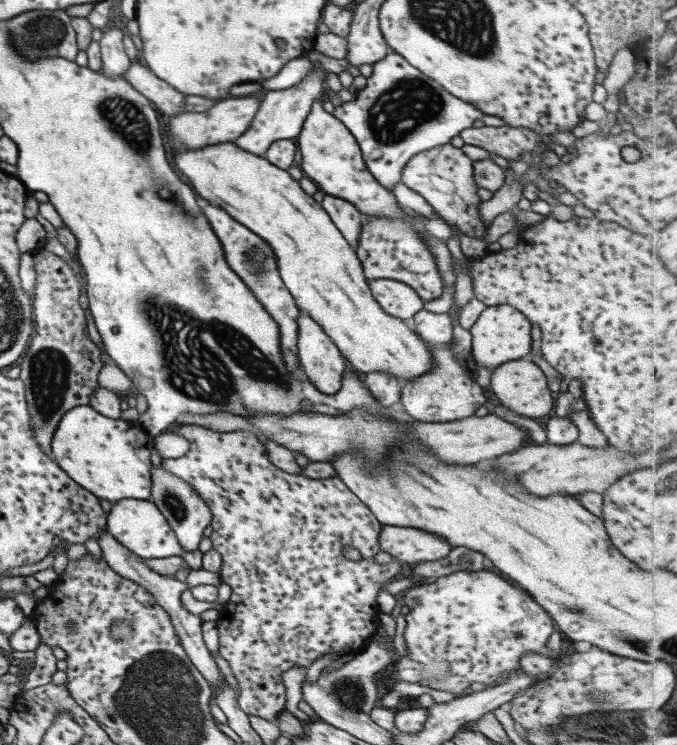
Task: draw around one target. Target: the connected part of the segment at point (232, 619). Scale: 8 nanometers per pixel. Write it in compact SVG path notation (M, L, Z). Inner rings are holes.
M175 424L166 432L182 435L189 443L189 450L181 458L162 460L164 472L170 472L170 474L174 474L174 478L180 478L182 482L186 482L192 490L201 494L206 506L210 508L213 532L209 538L212 541L213 549L220 553L223 560L219 572L220 580L222 584L225 582L232 590L230 599L220 609L216 623L219 630L220 656L229 662L240 688L237 703L246 714L264 718L266 721L276 722L282 710L286 709L284 706L286 704L286 689L284 688L284 683L282 683L282 673L285 670L296 665L308 668L318 657L330 651L341 652L340 656L349 652L356 654L356 652L371 643L371 638L377 632L378 625L380 625L378 620L380 610L377 605L378 593L386 584L394 580L402 568L402 562L394 558L388 564L376 564L373 561L373 556L381 551L379 534L384 524L378 522L378 518L374 517L374 514L342 483L339 477L323 479L322 481L317 479L307 480L302 476L298 476L298 474L288 474L288 472L280 470L278 466L270 463L265 443L260 442L258 437L250 431L218 432L199 425ZM347 546L357 548L362 555L362 559L358 561L346 559L343 552Z

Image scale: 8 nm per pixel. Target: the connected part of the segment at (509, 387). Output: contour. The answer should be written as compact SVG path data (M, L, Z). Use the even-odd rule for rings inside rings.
M528 358L510 361L497 366L492 373L492 390L499 402L515 413L528 418L540 418L550 414L555 407L555 396L549 387L543 370Z

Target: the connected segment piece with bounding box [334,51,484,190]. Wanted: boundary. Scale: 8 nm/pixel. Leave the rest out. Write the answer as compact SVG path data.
M392 51L373 64L373 71L367 79L365 88L356 93L354 101L335 108L334 116L354 135L370 174L373 174L384 188L391 190L394 184L401 182L402 171L415 154L448 144L462 130L472 127L476 120L482 119L484 114L478 111L478 108L455 98L438 81L422 74L403 56Z

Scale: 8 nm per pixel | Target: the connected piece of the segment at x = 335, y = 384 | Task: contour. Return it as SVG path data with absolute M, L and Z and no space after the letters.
M301 311L298 321L297 356L304 376L324 394L336 394L342 386L343 374L346 372L346 360L334 344L334 341L324 332L324 329L308 314Z

